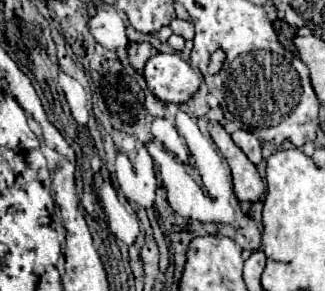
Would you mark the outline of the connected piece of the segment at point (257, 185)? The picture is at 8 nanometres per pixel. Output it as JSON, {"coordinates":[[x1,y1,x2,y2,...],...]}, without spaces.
{"coordinates":[[210,121,208,131,232,169,234,193,236,193,238,201,252,201,252,203,258,201,262,197,262,193,266,191,266,185,264,185,262,177,258,175,256,167,248,161,244,151,232,141,232,137,224,131,224,127,220,123]]}

